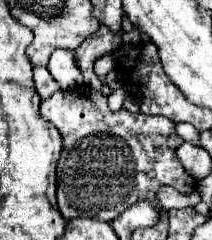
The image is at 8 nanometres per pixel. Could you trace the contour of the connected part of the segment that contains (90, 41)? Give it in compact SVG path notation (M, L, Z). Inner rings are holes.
M100 26L100 30L96 34L92 34L90 38L86 38L80 48L76 48L76 56L78 56L78 66L84 74L84 82L94 88L100 90L102 82L98 80L98 76L94 74L92 66L94 66L94 58L100 58L106 52L116 50L122 44L122 32L110 32L110 28Z

